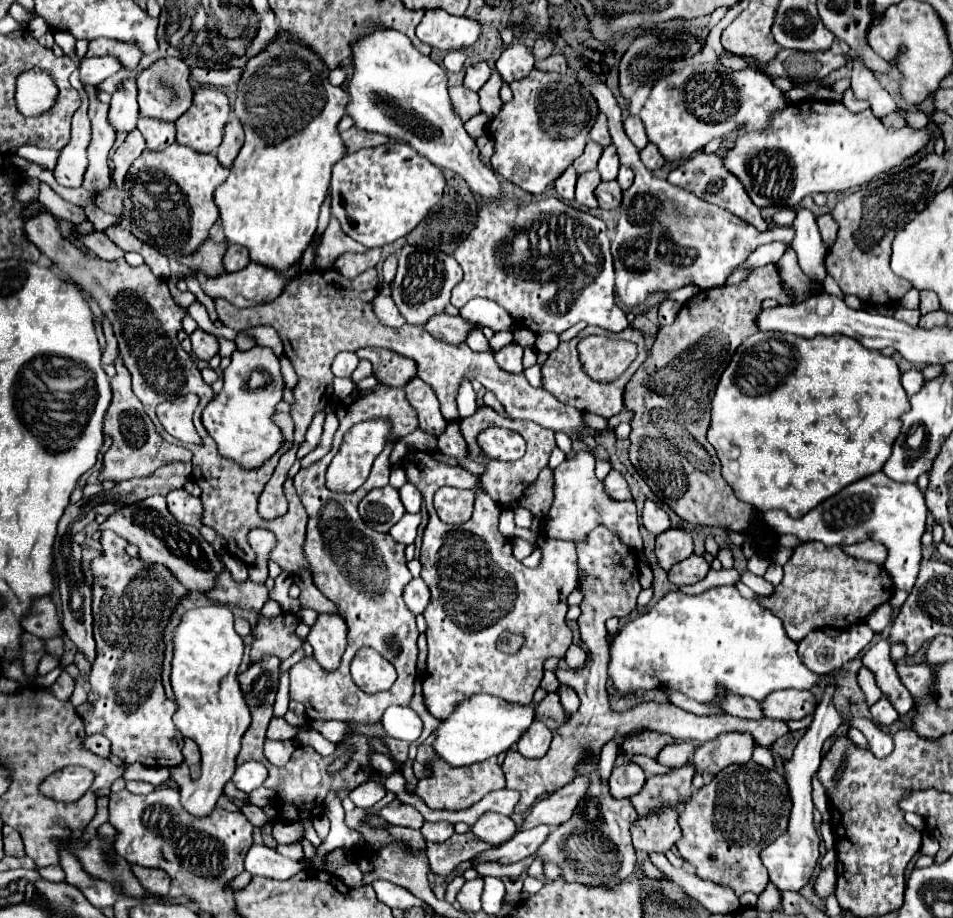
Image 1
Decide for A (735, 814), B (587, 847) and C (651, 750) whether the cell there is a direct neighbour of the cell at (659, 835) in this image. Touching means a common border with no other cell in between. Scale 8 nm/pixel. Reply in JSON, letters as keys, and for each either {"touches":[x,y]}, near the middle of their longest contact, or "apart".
{"A":{"touches":[679,830]},"B":{"touches":[631,834]},"C":"apart"}

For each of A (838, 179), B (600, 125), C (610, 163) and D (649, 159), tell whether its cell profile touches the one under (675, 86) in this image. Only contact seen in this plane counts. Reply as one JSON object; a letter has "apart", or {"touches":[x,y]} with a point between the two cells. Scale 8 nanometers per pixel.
{"A":{"touches":[758,131]},"B":"apart","C":"apart","D":{"touches":[658,149]}}

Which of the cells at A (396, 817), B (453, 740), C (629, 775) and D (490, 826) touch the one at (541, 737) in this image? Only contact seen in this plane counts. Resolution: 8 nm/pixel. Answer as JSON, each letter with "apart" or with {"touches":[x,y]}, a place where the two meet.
{"A":"apart","B":{"touches":[524,734]},"C":"apart","D":"apart"}

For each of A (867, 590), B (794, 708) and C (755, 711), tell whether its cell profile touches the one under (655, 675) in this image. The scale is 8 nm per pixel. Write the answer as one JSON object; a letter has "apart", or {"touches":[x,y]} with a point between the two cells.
{"A":{"touches":[779,618]},"B":{"touches":[784,689]},"C":{"touches":[743,695]}}

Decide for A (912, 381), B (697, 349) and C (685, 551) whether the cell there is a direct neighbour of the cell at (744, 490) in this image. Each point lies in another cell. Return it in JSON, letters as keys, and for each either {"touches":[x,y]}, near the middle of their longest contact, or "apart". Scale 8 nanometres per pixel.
{"A":{"touches":[902,386]},"B":{"touches":[708,426]},"C":"apart"}

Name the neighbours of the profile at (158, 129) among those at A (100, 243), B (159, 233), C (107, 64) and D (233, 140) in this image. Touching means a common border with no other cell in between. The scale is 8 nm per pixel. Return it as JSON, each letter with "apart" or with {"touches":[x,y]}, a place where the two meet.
{"A":"apart","B":{"touches":[160,150]},"C":"apart","D":"apart"}

